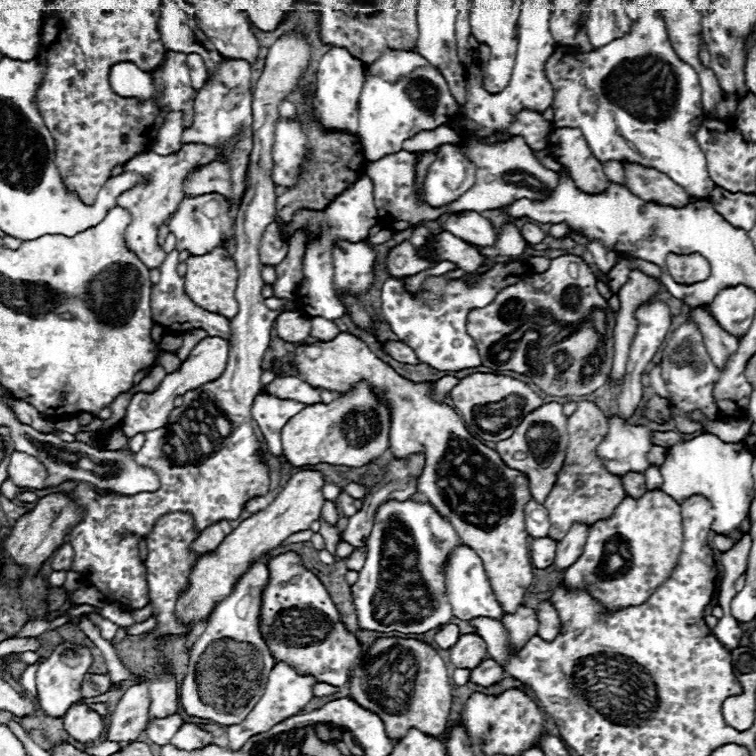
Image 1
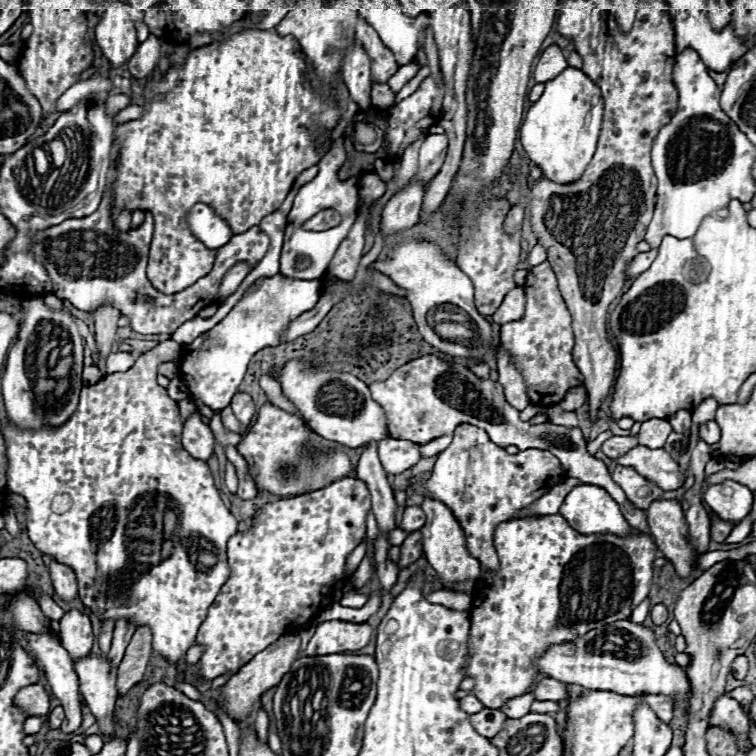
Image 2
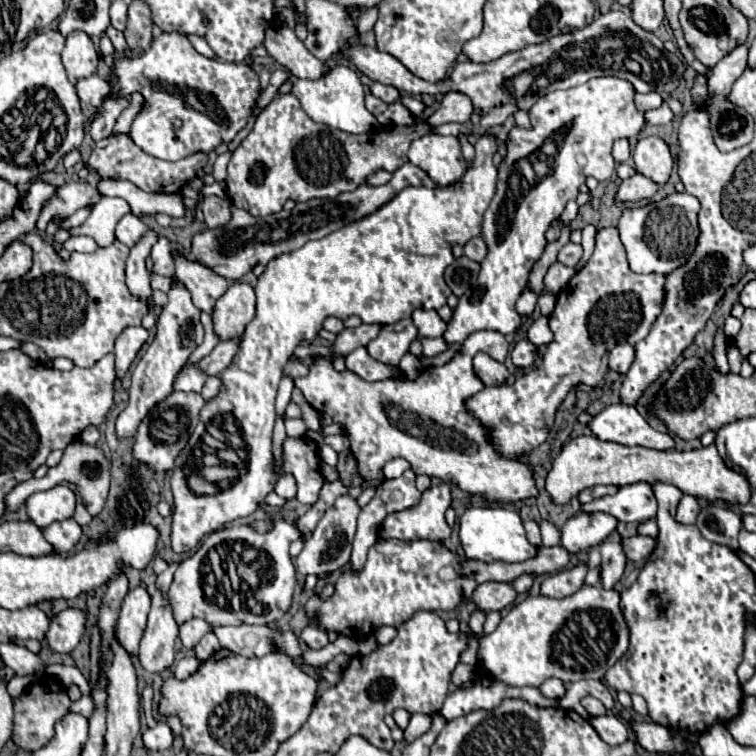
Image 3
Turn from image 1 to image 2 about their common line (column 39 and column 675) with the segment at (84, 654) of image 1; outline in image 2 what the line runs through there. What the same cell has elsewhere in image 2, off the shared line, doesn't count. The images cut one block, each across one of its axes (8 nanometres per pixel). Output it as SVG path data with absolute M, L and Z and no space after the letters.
M630 620L606 624L606 628L588 632L582 638L552 646L542 658L538 658L536 666L540 668L540 672L548 674L554 680L580 684L588 690L606 690L622 696L634 696L640 692L664 694L670 696L674 704L684 712L688 712L690 708L690 682L686 672L680 666L668 664L664 660L650 628L644 628L642 624L634 624Z

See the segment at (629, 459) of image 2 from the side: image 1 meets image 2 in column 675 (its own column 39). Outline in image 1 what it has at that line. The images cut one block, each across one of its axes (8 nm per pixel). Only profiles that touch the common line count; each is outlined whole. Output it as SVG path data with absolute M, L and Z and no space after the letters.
M14 452L10 456L10 468L8 476L18 484L20 488L46 488L46 468L44 464L30 454L24 452Z

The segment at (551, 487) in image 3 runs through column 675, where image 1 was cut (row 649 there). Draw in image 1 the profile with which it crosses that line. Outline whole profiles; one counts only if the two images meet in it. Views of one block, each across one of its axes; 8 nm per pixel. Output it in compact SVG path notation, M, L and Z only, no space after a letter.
M462 634L454 648L450 648L450 662L456 668L474 670L486 658L488 658L486 642L474 634Z

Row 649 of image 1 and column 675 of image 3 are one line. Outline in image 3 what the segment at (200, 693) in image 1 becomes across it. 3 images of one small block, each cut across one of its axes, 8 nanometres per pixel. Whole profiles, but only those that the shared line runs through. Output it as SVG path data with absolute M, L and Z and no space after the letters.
M674 192L660 202L624 210L618 222L618 230L628 254L630 270L636 274L670 274L672 270L682 266L696 248L698 210L700 202L686 192Z

